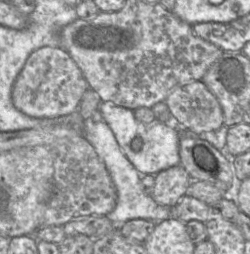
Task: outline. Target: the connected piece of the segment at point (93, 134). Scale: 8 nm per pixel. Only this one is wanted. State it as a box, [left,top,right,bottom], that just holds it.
[84,120,172,226]

